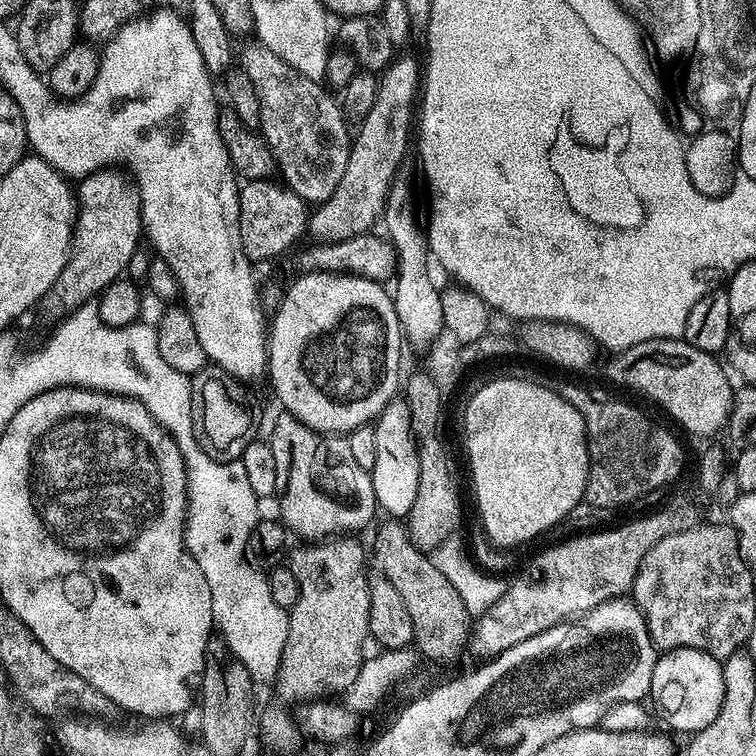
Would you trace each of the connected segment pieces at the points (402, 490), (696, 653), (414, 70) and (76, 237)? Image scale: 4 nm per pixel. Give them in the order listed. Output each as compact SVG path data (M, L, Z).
M393 398L376 417L374 427L376 430L374 434L374 470L371 473L379 511L388 512L384 514L392 518L407 518L414 506L414 498L418 498L418 454L416 453L416 438L412 434L412 419L408 404L402 398Z
M676 648L673 652L665 652L657 655L654 666L654 678L652 679L651 699L656 699L658 707L664 711L664 720L676 732L688 732L695 734L702 731L714 718L718 718L718 710L722 710L722 694L724 683L722 682L723 663L716 660L710 654L693 648Z
M397 55L388 67L379 73L378 98L374 98L374 106L370 106L368 113L359 121L360 129L357 132L355 129L350 158L346 162L346 171L342 173L342 182L338 182L334 194L330 194L330 198L311 213L310 232L316 235L317 241L345 240L351 236L365 235L369 230L375 229L372 228L375 224L377 227L378 221L384 214L388 190L397 179L396 171L399 170L408 148L410 152L410 129L414 124L414 109L417 107L421 92L422 64L412 56Z
M116 166L99 168L97 172L83 177L78 184L78 213L76 226L72 233L72 256L66 262L58 282L54 282L50 300L61 304L64 310L80 308L95 301L106 286L121 279L136 252L136 243L142 240L142 221L140 219L140 189L136 187L133 177L127 171Z

